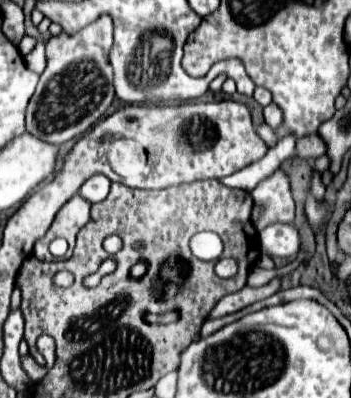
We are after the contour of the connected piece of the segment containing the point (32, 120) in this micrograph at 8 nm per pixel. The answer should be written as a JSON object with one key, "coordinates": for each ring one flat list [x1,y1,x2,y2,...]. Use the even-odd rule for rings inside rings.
{"coordinates":[[99,17,93,25,89,25,89,29,77,33,77,37,61,33,47,41,47,67,25,115,27,133,33,133,51,145,61,145,83,135,107,111,115,97,109,43,113,43,113,23,109,17]]}

